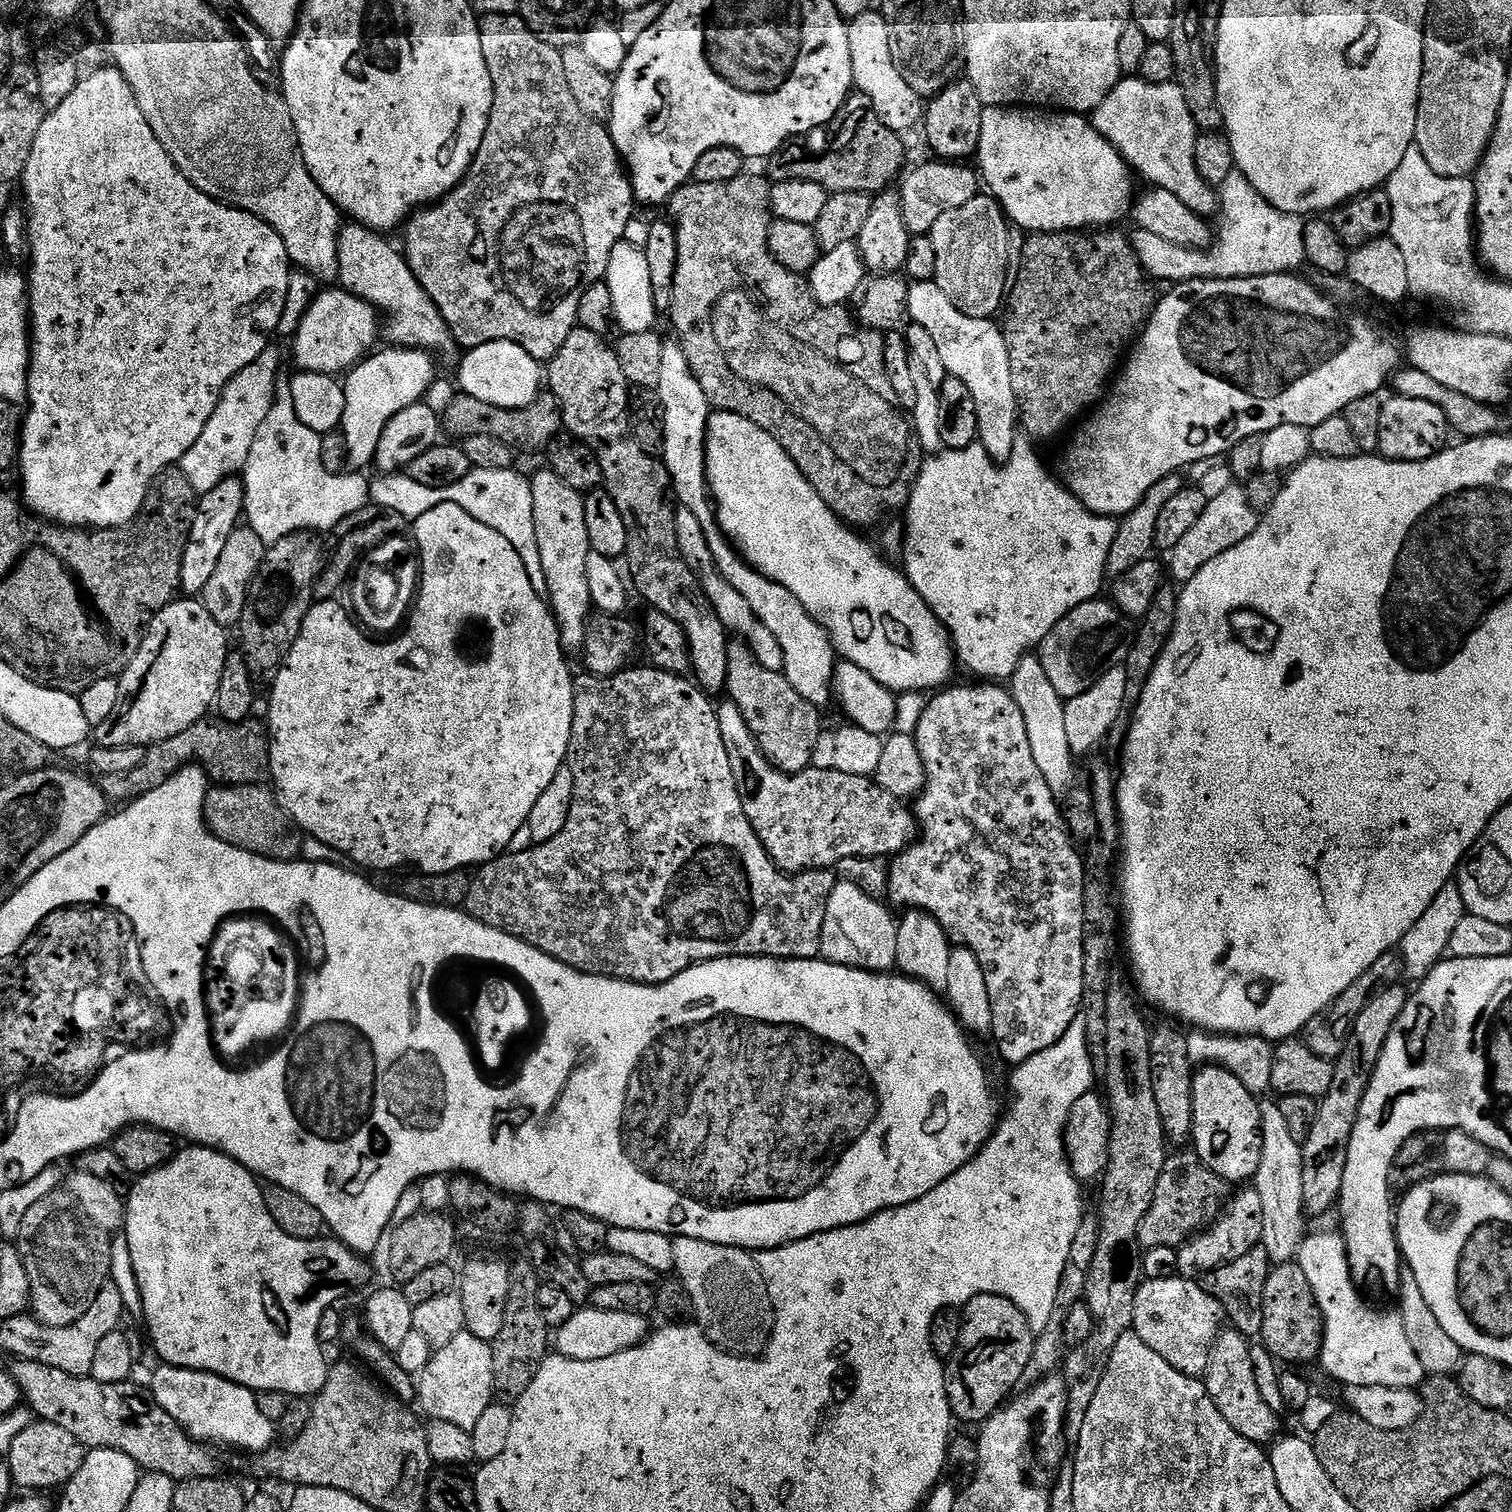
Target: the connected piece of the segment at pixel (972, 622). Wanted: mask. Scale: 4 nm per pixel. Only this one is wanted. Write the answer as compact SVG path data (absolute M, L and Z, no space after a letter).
M1017 439L1014 450L1003 466L993 460L992 455L979 442L968 448L941 451L941 456L932 456L929 460L927 457L920 469L920 477L916 479L916 485L912 488L912 497L908 499L906 505L908 524L906 523L906 535L902 545L903 571L906 573L908 581L918 590L918 594L922 594L922 598L928 603L930 610L934 610L934 614L948 629L959 663L961 660L976 675L973 677L987 678L992 682L1007 681L1014 674L1016 667L1020 665L1021 658L1040 645L1046 638L1046 634L1050 634L1050 630L1054 630L1054 626L1058 626L1058 622L1062 622L1062 618L1066 618L1066 614L1070 614L1072 609L1082 606L1088 600L1097 599L1101 595L1100 587L1103 586L1104 580L1106 581L1110 546L1114 546L1118 527L1117 521L1113 517L1098 516L1095 512L1091 512L1073 492L1068 491L1061 481L1059 484L1044 469L1043 462L1036 457L1036 452L1031 446L1033 447L1027 439Z

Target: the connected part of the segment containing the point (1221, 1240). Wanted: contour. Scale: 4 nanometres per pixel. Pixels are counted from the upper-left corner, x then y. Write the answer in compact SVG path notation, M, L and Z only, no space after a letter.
M1259 1194L1252 1196L1236 1196L1223 1209L1224 1217L1209 1232L1196 1236L1185 1248L1178 1251L1177 1273L1185 1280L1199 1281L1200 1277L1242 1258L1242 1254L1250 1254L1250 1250L1261 1247L1264 1239L1264 1215L1262 1214L1262 1198Z

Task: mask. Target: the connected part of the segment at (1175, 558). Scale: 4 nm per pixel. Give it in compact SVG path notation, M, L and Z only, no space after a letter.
M1234 486L1226 490L1223 494L1218 494L1218 498L1208 501L1206 510L1198 522L1194 522L1190 534L1178 542L1170 553L1172 568L1170 564L1170 576L1177 580L1177 585L1183 586L1192 580L1202 570L1208 562L1214 562L1220 554L1226 554L1228 550L1246 542L1254 534L1258 523L1258 514L1251 508L1245 489Z

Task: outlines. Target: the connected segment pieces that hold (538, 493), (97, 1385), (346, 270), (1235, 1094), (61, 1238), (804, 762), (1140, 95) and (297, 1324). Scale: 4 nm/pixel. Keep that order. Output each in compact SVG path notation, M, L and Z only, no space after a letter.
M551 470L540 472L536 477L533 475L530 483L534 494L534 528L538 534L542 570L548 583L546 592L550 597L550 607L560 627L560 641L565 653L580 654L588 637L588 615L594 612L586 570L588 553L592 547L586 534L584 496L566 486L566 482L562 482L562 478L558 478L558 474Z
M13 1359L10 1364L10 1371L14 1382L18 1382L22 1400L27 1407L31 1408L33 1413L39 1419L46 1422L54 1422L54 1426L62 1426L62 1430L70 1430L70 1434L74 1434L74 1438L78 1438L78 1442L82 1442L85 1449L93 1448L109 1448L110 1450L118 1450L122 1454L130 1454L130 1458L134 1458L134 1462L145 1473L161 1472L168 1475L174 1481L189 1480L190 1478L206 1478L207 1476L215 1476L221 1470L220 1468L220 1452L219 1447L206 1444L203 1440L195 1440L191 1434L180 1425L174 1418L170 1418L170 1414L166 1414L166 1410L162 1410L162 1406L158 1406L158 1402L152 1397L151 1391L146 1388L140 1388L131 1382L123 1384L103 1384L97 1380L93 1380L91 1376L75 1376L74 1374L66 1374L66 1370L54 1370L54 1366L42 1366L38 1362L30 1362L29 1360Z
M348 222L341 227L338 233L336 245L336 266L338 269L339 287L352 292L358 298L362 298L367 304L375 306L381 313L392 312L386 316L386 336L393 345L401 348L418 348L421 350L433 350L437 348L440 352L448 352L454 348L452 331L442 318L438 306L426 294L426 290L414 278L408 261L404 259L404 253L399 247L396 248L381 233L365 228L364 225Z
M1204 1066L1192 1077L1192 1135L1199 1163L1205 1164L1221 1181L1248 1180L1256 1175L1264 1139L1260 1136L1261 1101L1238 1082L1230 1070Z
M60 1190L42 1198L27 1211L26 1218L22 1221L18 1247L22 1254L22 1262L26 1262L26 1274L30 1277L31 1315L51 1328L61 1328L78 1322L78 1318L82 1318L82 1314L86 1314L90 1306L94 1306L98 1294L104 1289L105 1284L109 1283L112 1275L112 1236L94 1226L94 1222L76 1207L72 1197Z
M743 642L728 645L727 695L743 710L744 721L760 743L768 761L782 772L804 772L813 767L816 747L820 744L820 712L815 704L806 702L783 672L771 672L758 662L756 653Z
M1122 78L1091 113L1090 119L1098 134L1120 151L1137 177L1145 176L1149 185L1170 190L1178 202L1186 202L1201 218L1217 215L1218 192L1196 169L1198 129L1177 84L1151 84L1139 78Z
M188 1146L185 1150L177 1151L176 1159L171 1160L166 1166L162 1166L158 1170L154 1170L150 1174L139 1177L133 1183L132 1191L126 1197L127 1209L130 1211L124 1219L123 1231L130 1234L130 1243L132 1245L132 1257L134 1258L134 1274L138 1274L138 1286L142 1290L142 1302L144 1303L144 1314L142 1317L143 1323L148 1323L148 1336L152 1339L152 1344L156 1347L156 1352L161 1357L159 1358L165 1364L172 1364L175 1368L189 1368L190 1370L198 1370L199 1372L213 1372L216 1376L226 1378L235 1384L241 1384L244 1388L251 1388L253 1392L285 1392L291 1397L307 1397L316 1398L321 1395L328 1387L328 1370L330 1367L330 1360L324 1357L326 1352L325 1345L320 1342L320 1335L318 1334L318 1326L322 1322L322 1314L326 1314L328 1308L337 1307L347 1292L352 1292L355 1288L364 1288L372 1280L372 1268L367 1264L363 1255L357 1254L344 1245L341 1240L335 1238L319 1238L315 1240L299 1240L296 1237L291 1237L278 1226L278 1222L270 1214L267 1209L266 1198L264 1197L264 1188L261 1181L252 1173L249 1168L242 1166L234 1158L230 1158L226 1153L214 1148L201 1148L199 1146Z

